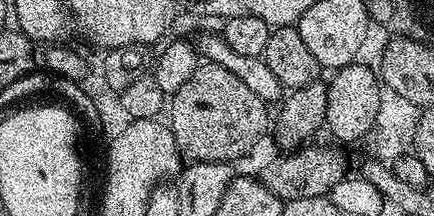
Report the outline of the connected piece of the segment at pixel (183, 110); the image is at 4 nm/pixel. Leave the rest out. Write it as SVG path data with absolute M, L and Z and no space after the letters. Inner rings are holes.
M203 62L188 77L177 93L169 96L168 126L179 151L187 160L196 163L228 163L242 159L258 143L262 134L267 134L267 100L256 97L236 73L228 73L215 63Z

